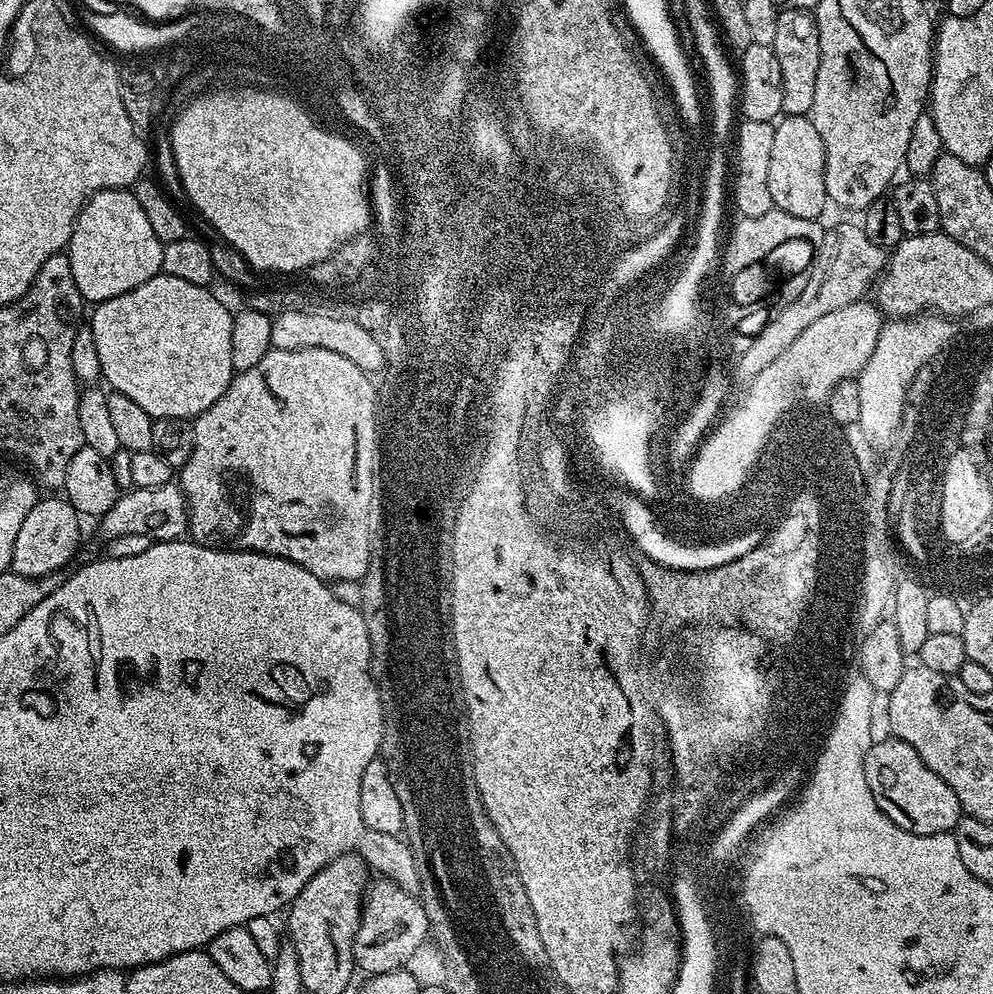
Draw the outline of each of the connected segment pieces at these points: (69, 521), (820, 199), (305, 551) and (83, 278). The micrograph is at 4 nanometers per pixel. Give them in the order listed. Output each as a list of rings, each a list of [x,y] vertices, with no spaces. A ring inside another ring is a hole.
[[[37,499],[36,505],[26,514],[26,522],[22,522],[22,530],[18,530],[18,538],[14,542],[11,571],[23,576],[45,576],[66,568],[80,544],[81,517],[67,499]]]
[[[788,116],[775,125],[774,144],[770,146],[768,186],[773,205],[794,218],[816,220],[824,204],[829,203],[824,185],[822,138],[818,138],[818,130],[808,116]]]
[[[271,347],[254,366],[245,372],[236,372],[222,398],[218,398],[214,406],[192,420],[194,446],[190,450],[190,458],[178,472],[178,487],[188,506],[188,532],[191,539],[217,550],[263,552],[266,556],[281,556],[325,582],[361,581],[374,549],[371,492],[376,488],[376,467],[379,469],[382,464],[381,449],[376,449],[376,392],[368,380],[371,380],[369,373],[354,366],[350,358],[342,358],[342,354],[334,354],[334,350],[321,348],[282,350]]]
[[[103,188],[84,201],[72,227],[66,255],[81,297],[97,305],[118,298],[118,294],[126,294],[134,290],[134,286],[142,286],[142,282],[161,275],[163,250],[164,244],[150,226],[135,191]]]

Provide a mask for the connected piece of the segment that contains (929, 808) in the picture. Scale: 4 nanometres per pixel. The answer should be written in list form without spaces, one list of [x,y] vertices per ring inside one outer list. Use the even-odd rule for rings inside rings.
[[[895,738],[887,739],[881,744],[880,741],[873,743],[871,750],[865,755],[866,786],[870,786],[870,794],[874,802],[884,811],[886,818],[890,818],[893,828],[901,828],[915,836],[951,833],[962,815],[962,809],[954,790],[950,790],[950,786],[946,786],[946,782],[942,782],[942,778],[938,778],[938,774],[934,774],[934,770],[930,770],[930,766],[922,762],[922,758],[918,758],[914,746]]]

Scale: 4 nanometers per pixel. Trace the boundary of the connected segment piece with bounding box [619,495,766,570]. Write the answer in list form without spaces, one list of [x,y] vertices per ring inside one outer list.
[[[639,495],[635,498],[626,498],[626,496],[622,496],[622,502],[620,502],[620,504],[622,504],[622,506],[620,506],[620,508],[622,508],[622,516],[619,520],[626,521],[626,524],[630,526],[628,531],[626,531],[629,539],[636,541],[638,544],[636,546],[641,551],[646,552],[649,558],[658,561],[660,565],[666,565],[667,568],[702,570],[724,565],[726,562],[739,559],[748,551],[760,545],[766,535],[764,528],[750,528],[738,536],[712,544],[706,544],[704,540],[691,542],[665,535],[660,536],[660,534],[652,528],[650,516],[648,516],[648,512],[646,512],[645,501]]]

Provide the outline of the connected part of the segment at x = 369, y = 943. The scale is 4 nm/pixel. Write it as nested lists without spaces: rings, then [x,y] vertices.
[[[377,879],[377,884],[371,885],[360,913],[360,925],[356,931],[356,937],[352,943],[352,958],[357,969],[360,968],[364,974],[377,976],[387,972],[398,972],[405,967],[404,964],[424,944],[424,939],[430,936],[429,922],[426,910],[419,899],[413,893],[402,890],[392,880]]]

